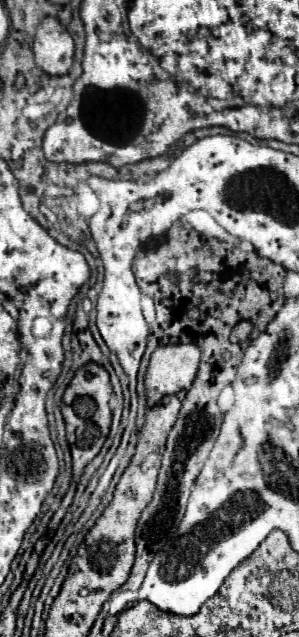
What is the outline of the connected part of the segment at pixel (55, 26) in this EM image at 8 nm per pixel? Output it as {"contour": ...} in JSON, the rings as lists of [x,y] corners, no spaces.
{"contour":[[[44,18],[34,36],[34,60],[48,76],[64,76],[72,66],[72,36],[56,18]]]}

